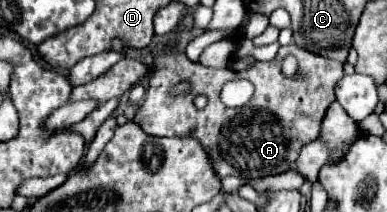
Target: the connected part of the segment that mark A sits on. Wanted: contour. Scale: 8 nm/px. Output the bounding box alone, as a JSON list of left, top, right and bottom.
[133,44,343,176]

